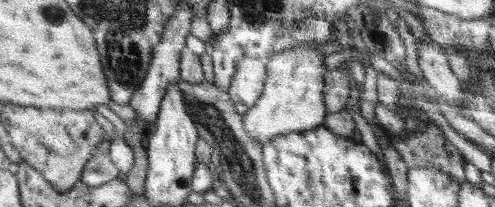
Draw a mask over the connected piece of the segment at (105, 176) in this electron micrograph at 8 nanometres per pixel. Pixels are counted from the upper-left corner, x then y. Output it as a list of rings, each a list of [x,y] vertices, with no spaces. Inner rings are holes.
[[[116,134],[108,141],[105,141],[102,150],[99,152],[92,162],[89,162],[88,168],[85,170],[83,182],[89,184],[91,188],[99,188],[103,184],[109,184],[119,178],[121,170],[113,163],[113,158],[109,152],[111,144],[113,144]]]

